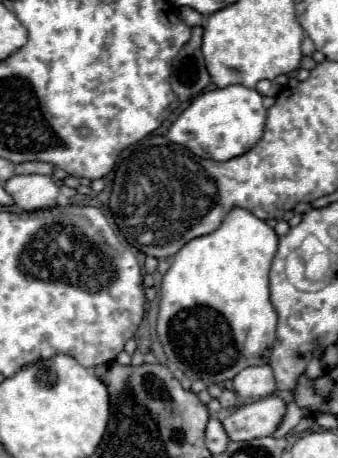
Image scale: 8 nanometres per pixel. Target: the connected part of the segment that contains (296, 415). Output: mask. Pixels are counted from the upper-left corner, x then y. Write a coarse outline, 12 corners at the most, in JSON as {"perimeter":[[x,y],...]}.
{"perimeter":[[290,402],[288,412],[272,436],[284,438],[296,428],[306,410]]}

